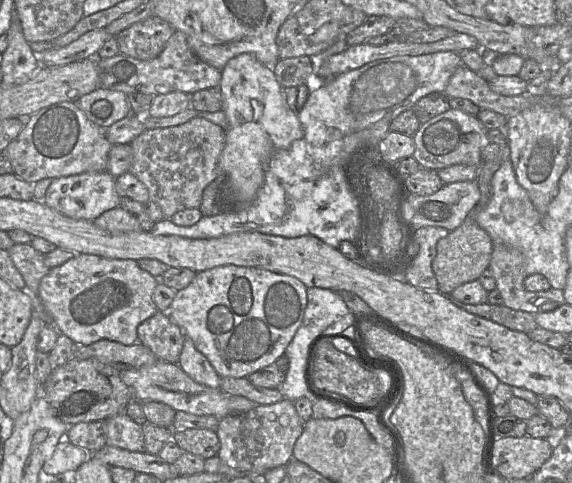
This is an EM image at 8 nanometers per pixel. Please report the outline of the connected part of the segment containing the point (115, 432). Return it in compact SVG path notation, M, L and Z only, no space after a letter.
M124 412L105 420L108 446L133 452L145 452L142 425L135 423Z

